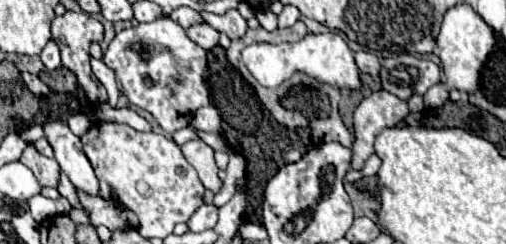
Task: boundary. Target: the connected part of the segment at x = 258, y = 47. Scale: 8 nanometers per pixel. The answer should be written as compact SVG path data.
M329 31L329 33L307 33L299 43L293 45L267 45L267 55L263 61L263 43L253 43L241 51L243 63L249 69L249 73L265 87L277 87L285 79L289 79L295 71L303 71L323 83L335 85L339 89L357 89L361 85L359 81L359 69L355 67L353 51L347 47L341 35Z

